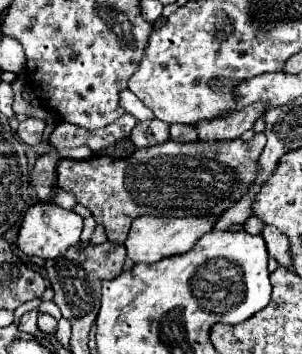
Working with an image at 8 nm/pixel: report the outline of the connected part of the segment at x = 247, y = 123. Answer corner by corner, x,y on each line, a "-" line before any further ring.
256,102
254,106
246,106
242,110
234,110
232,114
216,120
204,120
196,126
198,138
202,142
222,142
222,140
234,140
240,138
246,130
254,126
256,120
264,116
266,110
262,110
262,102

